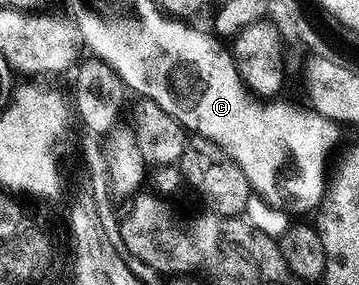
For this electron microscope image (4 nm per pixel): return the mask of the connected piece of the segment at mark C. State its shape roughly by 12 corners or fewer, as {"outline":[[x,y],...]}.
{"outline":[[165,16],[85,49],[236,160],[317,211],[329,127],[247,90],[217,37]]}

